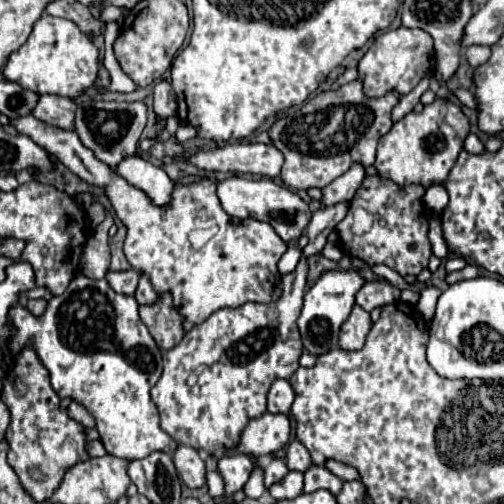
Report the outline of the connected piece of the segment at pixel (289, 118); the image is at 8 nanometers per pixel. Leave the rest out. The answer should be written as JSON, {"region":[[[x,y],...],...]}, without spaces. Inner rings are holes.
{"region":[[[362,81],[346,83],[338,89],[322,91],[306,101],[296,111],[280,117],[268,131],[272,145],[284,155],[282,181],[290,189],[324,187],[340,177],[352,161],[360,161],[364,167],[376,159],[376,145],[382,135],[392,127],[390,113],[400,95],[388,91],[384,97],[372,99],[364,95]]]}

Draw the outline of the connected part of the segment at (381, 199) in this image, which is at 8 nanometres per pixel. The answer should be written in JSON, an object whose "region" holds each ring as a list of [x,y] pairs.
{"region":[[[366,175],[352,199],[352,205],[366,209],[372,215],[372,229],[362,235],[352,233],[354,213],[348,211],[348,215],[336,227],[344,251],[362,259],[366,265],[384,263],[402,277],[418,275],[428,267],[428,259],[432,255],[432,245],[428,239],[428,215],[424,213],[422,203],[424,193],[426,189],[422,185],[400,187],[388,179],[382,179],[380,175]]]}

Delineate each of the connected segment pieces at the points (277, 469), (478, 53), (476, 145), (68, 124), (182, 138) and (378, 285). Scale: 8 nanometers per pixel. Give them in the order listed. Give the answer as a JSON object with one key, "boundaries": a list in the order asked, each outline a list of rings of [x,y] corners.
{"boundaries":[[[[272,459],[270,465],[264,469],[264,485],[270,489],[274,483],[278,483],[288,473],[288,467],[282,459]]],[[[472,45],[466,49],[466,59],[472,67],[480,67],[482,63],[486,63],[486,59],[490,59],[490,49],[480,47],[480,45]]],[[[469,133],[466,138],[464,149],[472,154],[481,154],[486,151],[483,142],[473,133]]],[[[38,95],[32,115],[60,129],[74,129],[74,107],[76,103],[72,99],[60,95]]],[[[181,123],[175,136],[180,143],[183,143],[189,139],[195,138],[197,136],[197,129],[190,124]]],[[[366,281],[366,285],[356,295],[356,303],[364,311],[372,311],[376,307],[384,307],[388,303],[398,301],[400,301],[400,289],[388,285],[388,281]]]]}

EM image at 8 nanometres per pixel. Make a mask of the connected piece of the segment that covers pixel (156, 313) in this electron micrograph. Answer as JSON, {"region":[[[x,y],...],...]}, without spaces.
{"region":[[[164,295],[154,305],[142,305],[140,317],[144,325],[148,327],[152,339],[160,347],[160,351],[168,351],[170,347],[176,347],[182,341],[184,329],[182,329],[182,317],[178,311],[174,311],[170,303],[170,295]]]}

